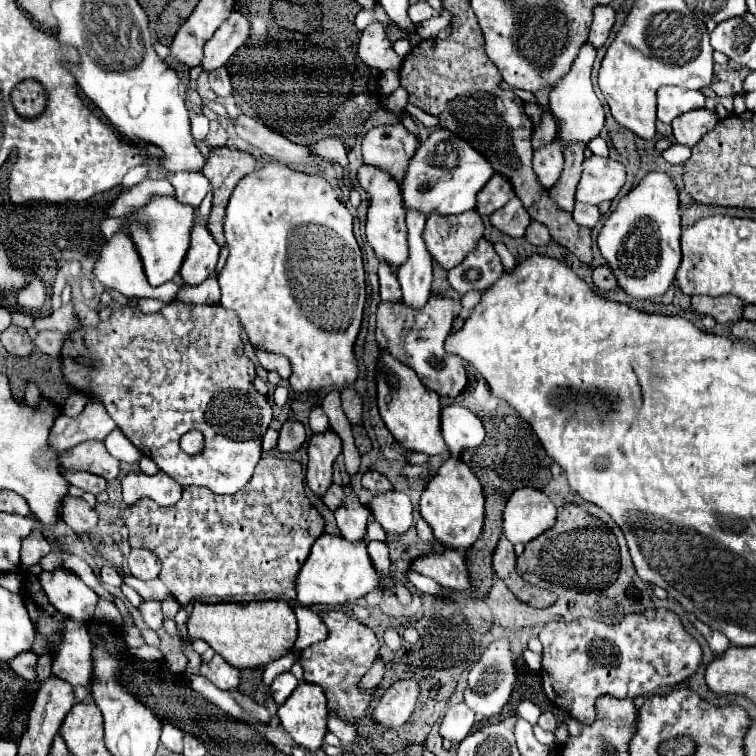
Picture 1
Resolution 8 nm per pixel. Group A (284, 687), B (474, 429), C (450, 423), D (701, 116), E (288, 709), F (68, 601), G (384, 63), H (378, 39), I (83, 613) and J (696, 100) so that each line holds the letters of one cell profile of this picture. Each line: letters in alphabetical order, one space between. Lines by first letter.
A
B C
D
E
F I
G H
J

